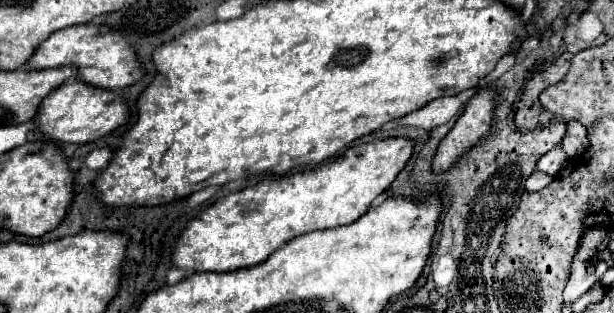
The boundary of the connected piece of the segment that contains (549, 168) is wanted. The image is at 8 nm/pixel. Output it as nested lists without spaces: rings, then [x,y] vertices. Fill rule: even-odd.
[[[556,146],[554,150],[550,150],[548,154],[544,154],[544,156],[538,160],[536,170],[538,170],[538,172],[544,172],[544,174],[548,174],[548,176],[558,176],[558,172],[564,168],[566,160],[568,160],[568,156],[562,152],[560,146]]]

